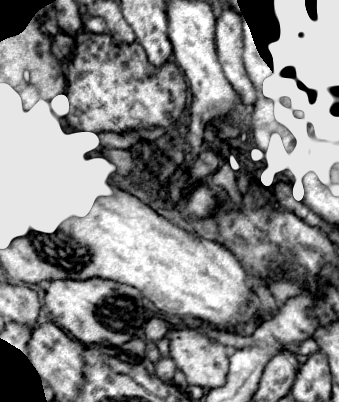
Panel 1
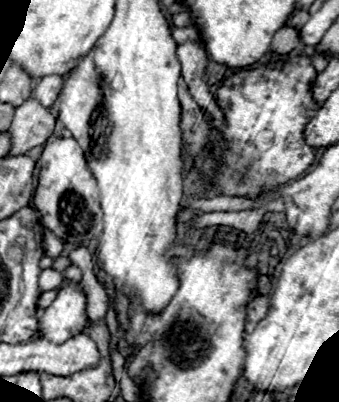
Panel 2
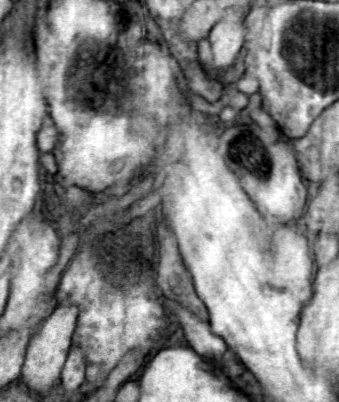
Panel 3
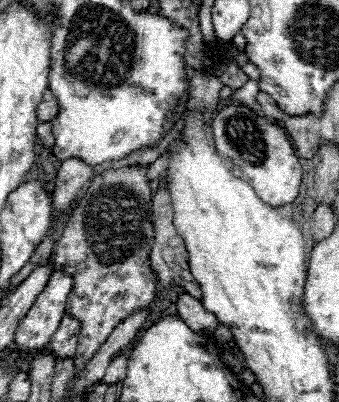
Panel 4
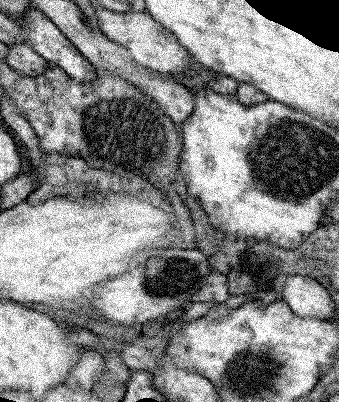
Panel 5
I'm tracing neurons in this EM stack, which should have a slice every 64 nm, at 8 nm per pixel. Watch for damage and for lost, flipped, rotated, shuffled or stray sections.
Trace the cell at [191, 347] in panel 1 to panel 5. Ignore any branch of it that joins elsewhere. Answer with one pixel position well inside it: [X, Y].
[306, 298]

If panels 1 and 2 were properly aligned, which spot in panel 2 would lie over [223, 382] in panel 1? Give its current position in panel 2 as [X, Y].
[61, 341]

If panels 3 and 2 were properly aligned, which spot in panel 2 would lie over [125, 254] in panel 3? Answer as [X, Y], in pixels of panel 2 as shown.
[231, 170]

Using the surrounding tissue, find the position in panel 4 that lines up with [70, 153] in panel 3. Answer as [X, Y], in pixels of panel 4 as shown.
[68, 125]

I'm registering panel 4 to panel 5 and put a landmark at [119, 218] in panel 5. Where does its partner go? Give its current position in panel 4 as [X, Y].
[199, 207]

